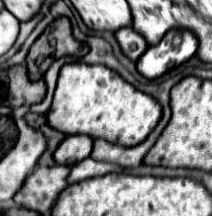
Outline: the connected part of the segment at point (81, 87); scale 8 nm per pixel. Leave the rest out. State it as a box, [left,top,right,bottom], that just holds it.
[45,62,161,146]

